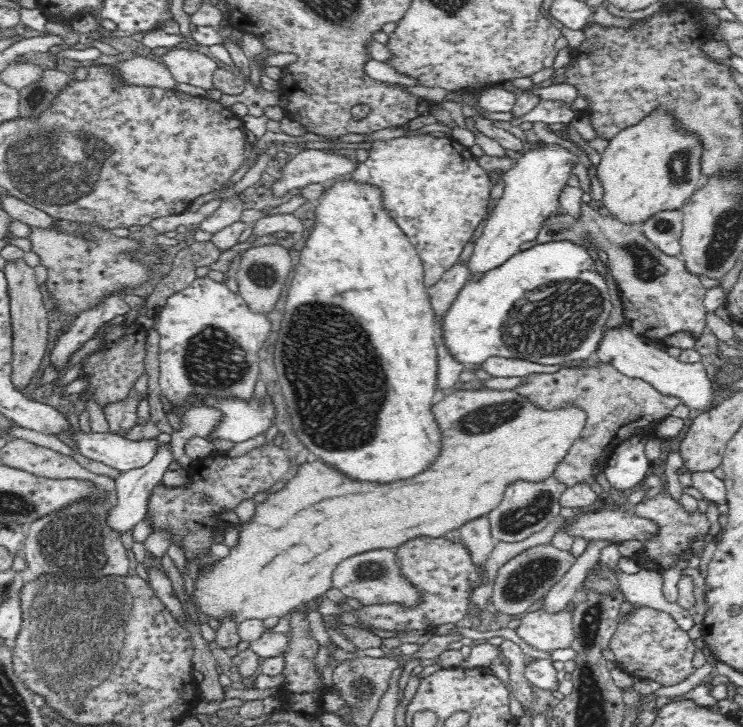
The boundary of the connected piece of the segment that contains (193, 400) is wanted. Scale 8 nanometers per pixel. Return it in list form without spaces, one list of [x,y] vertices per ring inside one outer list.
[[[190,393],[181,403],[171,403],[171,412],[173,412],[179,419],[186,416],[186,412],[196,406],[196,404],[205,404],[209,408],[217,410],[221,417],[215,427],[211,430],[207,436],[207,440],[210,443],[213,441],[228,441],[235,445],[247,440],[254,439],[258,436],[264,435],[268,428],[274,423],[276,416],[276,406],[272,401],[272,396],[266,393],[263,398],[256,398],[256,396],[244,399],[244,397],[238,397],[232,395],[229,397],[220,397],[218,395],[208,395],[202,393]]]

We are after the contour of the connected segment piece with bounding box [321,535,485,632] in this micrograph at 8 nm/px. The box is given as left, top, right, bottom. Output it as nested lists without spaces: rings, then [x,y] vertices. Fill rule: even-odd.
[[[418,535],[396,547],[395,562],[398,574],[410,583],[420,600],[411,607],[404,603],[389,602],[361,605],[339,614],[322,615],[321,623],[340,631],[340,626],[352,626],[358,630],[425,630],[433,631],[442,624],[455,624],[464,620],[473,609],[471,596],[483,584],[484,565],[476,565],[470,549],[459,539],[453,542],[444,535],[430,537]]]

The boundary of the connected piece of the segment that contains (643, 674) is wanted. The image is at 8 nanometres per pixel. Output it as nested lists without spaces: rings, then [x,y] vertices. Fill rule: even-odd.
[[[637,605],[626,614],[619,614],[614,634],[609,640],[610,652],[618,666],[635,678],[647,678],[661,686],[682,682],[695,669],[692,657],[696,652],[694,643],[673,619],[671,614]]]

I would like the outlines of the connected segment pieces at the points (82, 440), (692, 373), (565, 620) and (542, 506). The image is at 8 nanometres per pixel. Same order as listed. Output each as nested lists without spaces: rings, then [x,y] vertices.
[[[79,428],[75,440],[82,455],[118,468],[122,473],[146,466],[163,447],[171,445],[171,436],[166,433],[160,433],[156,438],[150,438],[150,440],[129,440],[111,433],[94,434],[92,432],[82,435]]]
[[[621,325],[616,329],[605,329],[596,356],[601,362],[612,364],[619,372],[629,378],[636,378],[648,382],[656,387],[660,393],[676,396],[682,399],[683,404],[696,410],[710,410],[720,399],[716,395],[716,386],[707,378],[706,371],[701,362],[684,363],[677,357],[669,355],[663,347],[642,341],[636,334]]]
[[[543,610],[526,613],[515,628],[516,634],[528,646],[540,652],[550,652],[556,648],[568,648],[573,639],[572,613],[562,610],[558,614],[548,614]]]
[[[546,477],[539,481],[514,480],[504,489],[500,502],[487,515],[492,525],[492,537],[496,541],[518,542],[528,538],[534,532],[540,532],[559,516],[561,494],[567,486],[555,478]]]

